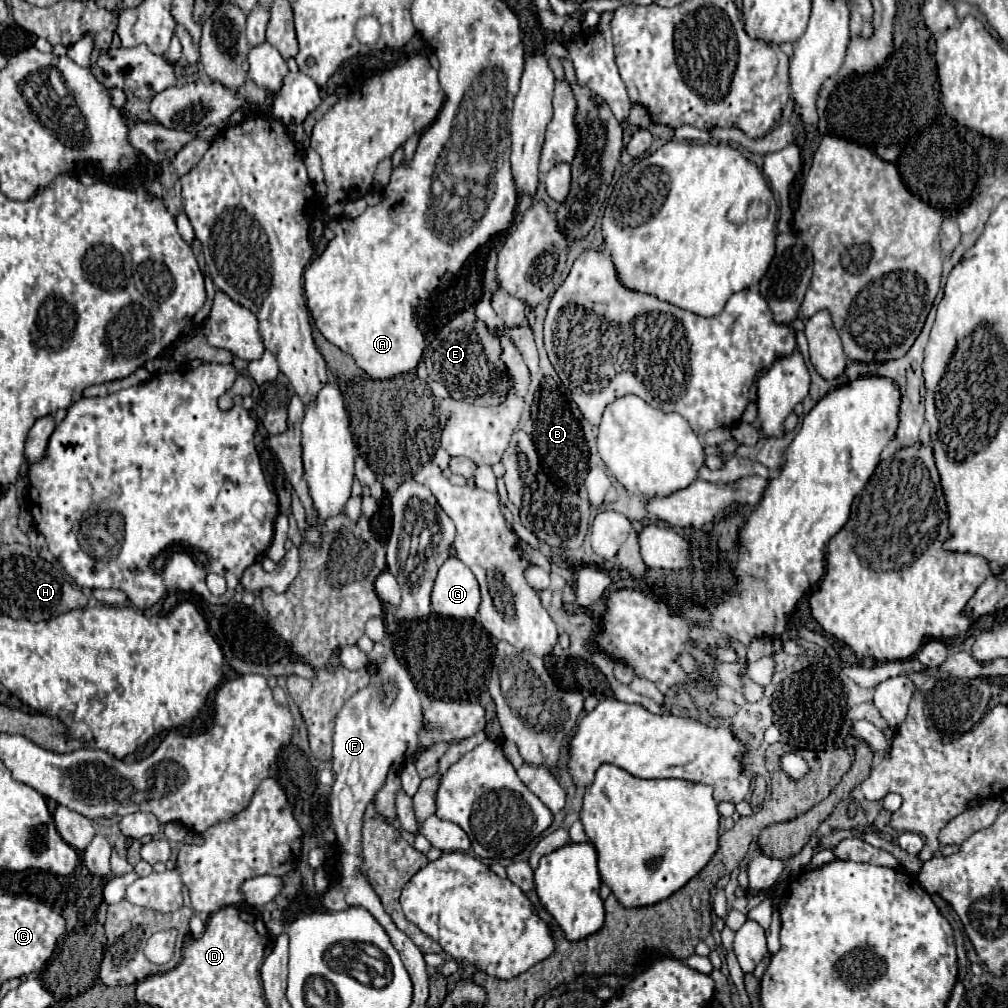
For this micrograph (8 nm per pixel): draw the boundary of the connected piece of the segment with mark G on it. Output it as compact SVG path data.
M449 556L439 568L433 592L431 608L441 616L469 620L479 610L479 584L473 572L455 556Z

